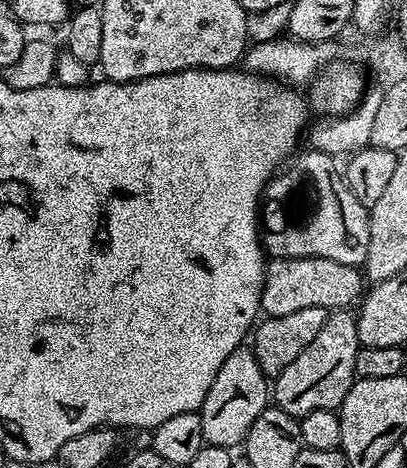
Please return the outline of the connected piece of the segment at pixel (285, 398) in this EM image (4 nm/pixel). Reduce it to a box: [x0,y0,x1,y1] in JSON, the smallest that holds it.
[272,310,359,418]

